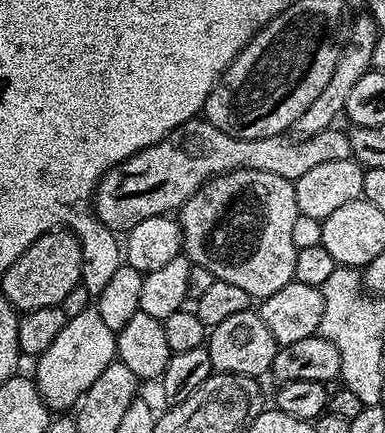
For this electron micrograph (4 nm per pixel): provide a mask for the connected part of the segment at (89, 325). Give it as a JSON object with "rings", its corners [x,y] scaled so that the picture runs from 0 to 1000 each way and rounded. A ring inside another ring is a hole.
{"rings":[[[234,707],[221,711],[205,727],[182,732],[166,748],[164,762],[153,767],[151,778],[140,790],[125,799],[122,808],[94,829],[91,864],[86,861],[86,878],[101,898],[117,933],[125,935],[130,949],[169,952],[187,945],[221,912],[249,873],[268,864],[268,855],[283,841],[296,838],[301,829],[304,788],[301,769],[278,753],[270,744],[265,727],[249,716],[249,709]]]}

